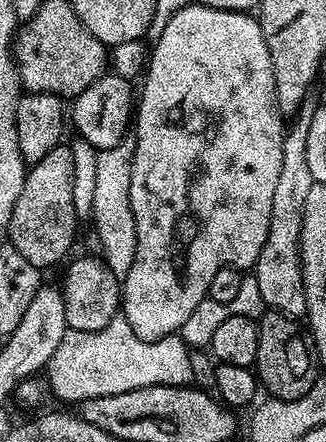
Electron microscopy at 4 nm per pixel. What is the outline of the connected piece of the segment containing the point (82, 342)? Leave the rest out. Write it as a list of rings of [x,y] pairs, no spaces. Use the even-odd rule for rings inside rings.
[[[118,314],[102,330],[93,332],[73,332],[68,330],[54,351],[46,367],[46,376],[56,387],[60,400],[79,402],[86,398],[102,398],[102,394],[123,394],[126,390],[138,390],[142,386],[188,386],[193,383],[190,370],[190,348],[179,335],[163,336],[157,340],[143,340],[130,330],[123,314]]]

